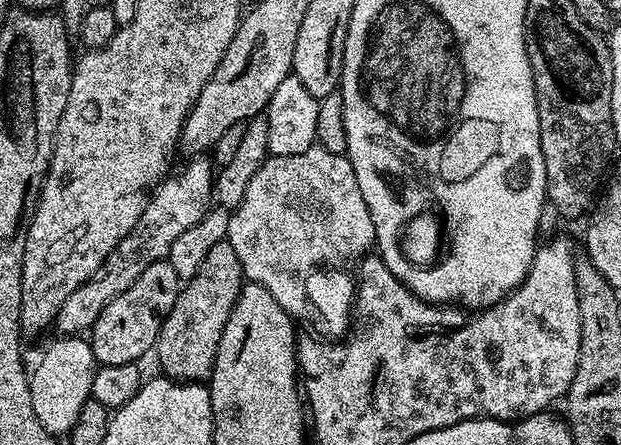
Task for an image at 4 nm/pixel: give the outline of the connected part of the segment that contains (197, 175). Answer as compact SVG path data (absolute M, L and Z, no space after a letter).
M196 156L178 174L176 172L169 175L157 187L154 193L151 194L149 204L143 215L140 216L140 220L132 228L132 232L108 254L108 259L104 260L104 264L98 271L84 285L76 288L72 295L65 300L56 319L56 330L59 330L57 331L59 335L78 336L83 332L89 331L95 320L100 316L102 309L107 307L116 296L120 296L121 292L126 292L140 278L145 268L167 259L174 241L178 240L188 228L198 224L203 216L208 213L213 201L213 180L215 176L216 172L211 159L206 156Z

